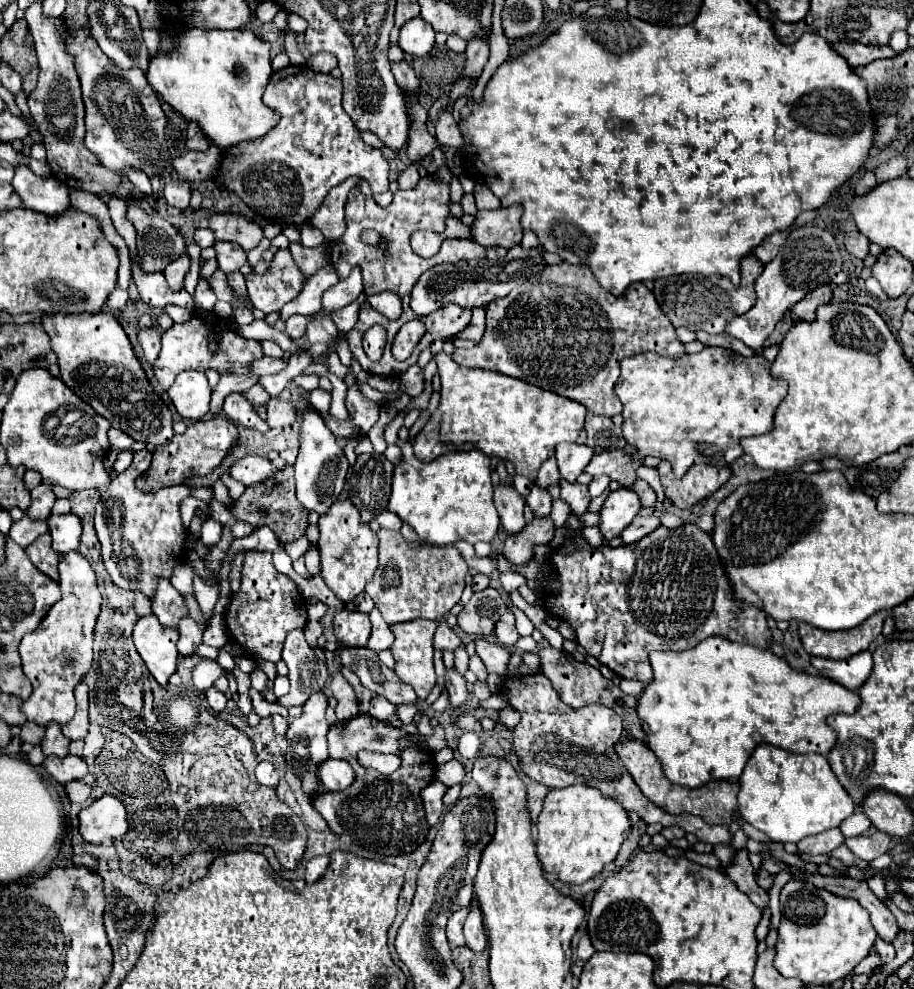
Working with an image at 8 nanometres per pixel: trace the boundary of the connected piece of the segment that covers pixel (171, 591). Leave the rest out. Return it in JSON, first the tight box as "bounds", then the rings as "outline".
{"bounds":[152,580,188,628],"outline":[[[170,580],[158,582],[156,596],[152,600],[152,612],[158,616],[162,626],[178,628],[178,622],[188,614],[188,608],[184,604],[184,596],[170,584]]]}

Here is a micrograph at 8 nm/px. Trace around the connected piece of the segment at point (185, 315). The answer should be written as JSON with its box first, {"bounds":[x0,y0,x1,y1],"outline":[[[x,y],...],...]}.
{"bounds":[166,306,192,322],"outline":[[[166,306],[166,314],[174,320],[174,322],[186,322],[192,318],[192,312],[188,308],[180,308],[180,306]]]}

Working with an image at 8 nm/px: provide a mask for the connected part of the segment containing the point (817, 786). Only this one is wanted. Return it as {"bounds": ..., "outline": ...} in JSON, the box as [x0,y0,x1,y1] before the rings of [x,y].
{"bounds":[738,744,856,842],"outline":[[[762,744],[754,750],[738,780],[738,812],[772,842],[800,842],[824,830],[840,826],[854,814],[856,804],[840,786],[826,756],[794,754]]]}

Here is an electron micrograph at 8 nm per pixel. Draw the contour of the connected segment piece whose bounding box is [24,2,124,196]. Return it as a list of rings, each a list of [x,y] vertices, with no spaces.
[[[34,2],[24,14],[34,40],[36,40],[36,56],[40,64],[38,86],[28,96],[30,114],[42,132],[42,140],[48,152],[48,164],[52,168],[54,178],[64,182],[72,190],[86,190],[94,194],[116,194],[116,190],[124,184],[120,174],[104,168],[100,160],[84,146],[84,102],[80,92],[78,74],[74,70],[74,58],[62,50],[62,34],[56,34],[58,28],[66,30],[62,18],[46,18],[42,14],[42,2]]]

